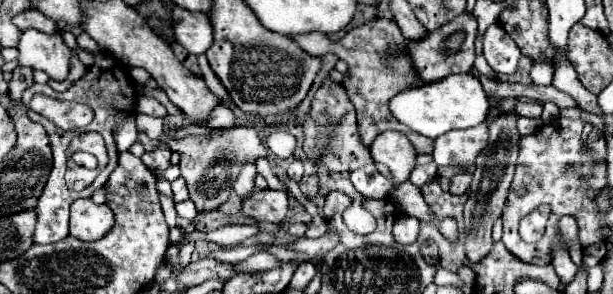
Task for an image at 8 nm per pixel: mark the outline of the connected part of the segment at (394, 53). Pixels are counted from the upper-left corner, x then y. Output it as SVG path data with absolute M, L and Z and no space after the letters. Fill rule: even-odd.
M374 18L368 24L352 28L350 32L346 32L346 36L342 40L337 42L333 42L322 32L298 34L298 36L290 36L290 38L294 38L294 42L298 42L298 46L302 46L302 50L306 50L312 56L323 57L328 52L333 52L348 64L348 78L342 84L348 90L348 98L352 100L352 104L356 108L358 130L360 130L360 138L364 142L364 146L370 146L380 132L398 130L408 136L408 140L416 148L416 152L432 152L434 142L430 138L414 134L410 128L400 124L388 110L388 100L394 94L398 94L400 90L406 90L410 86L422 84L418 78L414 78L416 74L408 60L406 38L400 34L400 28L394 20Z

